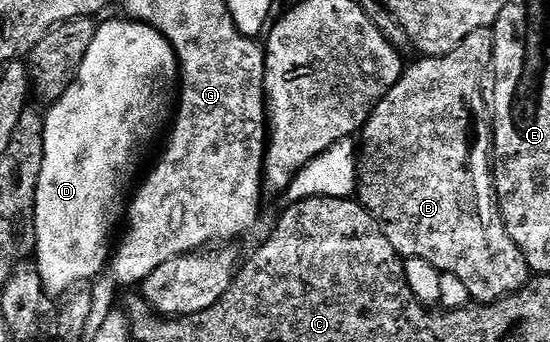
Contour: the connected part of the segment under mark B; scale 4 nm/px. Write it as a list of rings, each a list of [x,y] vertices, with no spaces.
[[[488,28],[469,32],[467,39],[445,56],[423,56],[420,62],[410,63],[362,126],[363,147],[357,150],[357,201],[379,219],[389,244],[404,259],[420,258],[444,274],[458,276],[479,304],[516,294],[529,281],[521,248],[513,244],[499,217],[492,191],[478,186],[479,178],[471,167],[475,158],[471,151],[471,113],[475,110],[475,94],[483,90],[483,73],[488,73],[494,56],[495,31]]]

